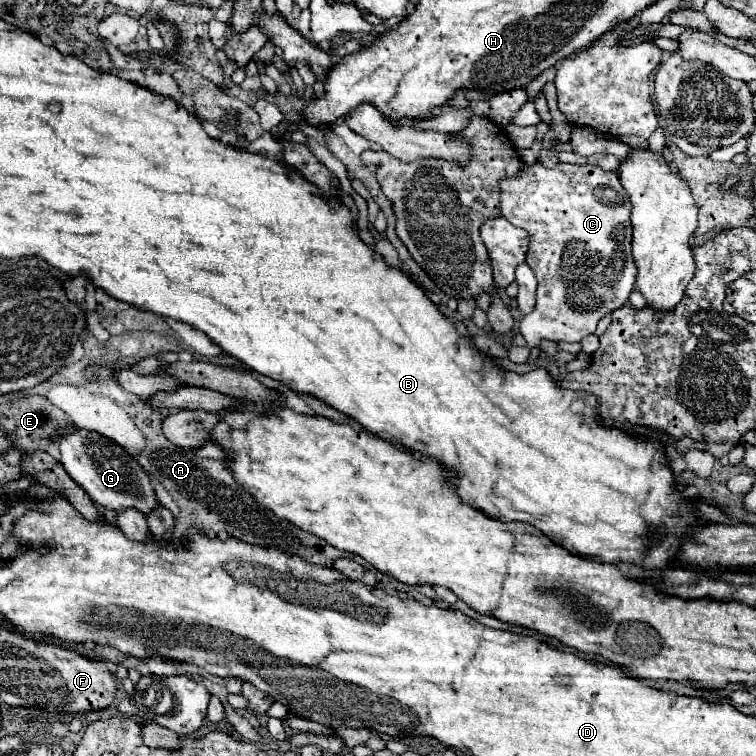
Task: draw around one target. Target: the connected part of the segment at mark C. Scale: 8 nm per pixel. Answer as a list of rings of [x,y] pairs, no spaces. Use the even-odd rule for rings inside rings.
[[[536,161],[534,165],[520,169],[516,177],[500,181],[500,211],[512,225],[526,229],[530,239],[526,263],[538,279],[538,291],[534,311],[520,321],[520,333],[528,347],[538,347],[542,339],[582,341],[596,331],[596,325],[604,315],[620,309],[628,301],[636,281],[636,265],[630,249],[632,203],[620,185],[618,173],[604,171],[598,165],[570,163],[558,163],[548,169]]]

